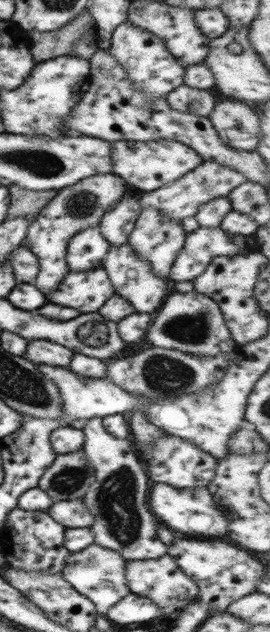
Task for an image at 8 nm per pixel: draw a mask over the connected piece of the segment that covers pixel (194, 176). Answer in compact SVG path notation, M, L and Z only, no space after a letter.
M205 161L195 170L187 172L176 181L169 182L167 185L157 188L157 190L152 190L149 194L143 194L139 203L141 203L141 210L155 207L155 209L163 211L167 217L183 222L187 216L196 216L196 212L201 208L201 205L212 201L213 198L227 197L236 186L243 184L245 181L247 181L247 177L243 173L233 170L223 163L217 163L217 161Z

